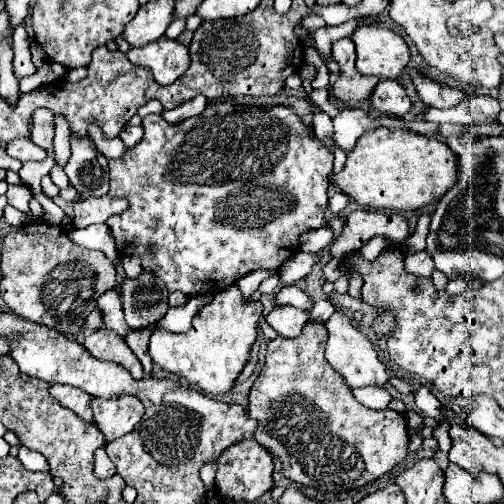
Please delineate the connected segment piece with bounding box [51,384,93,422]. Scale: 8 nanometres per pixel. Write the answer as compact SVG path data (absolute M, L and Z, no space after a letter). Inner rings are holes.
M53 384L51 396L55 396L63 406L73 410L83 422L93 422L93 412L89 406L93 398L87 392L81 392L79 388L65 386L65 384Z

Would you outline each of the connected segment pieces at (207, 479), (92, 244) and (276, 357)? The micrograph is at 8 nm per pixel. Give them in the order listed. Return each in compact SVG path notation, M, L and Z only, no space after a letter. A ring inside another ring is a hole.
M215 461L204 464L200 470L200 478L203 481L207 491L211 491L214 489L214 478L216 470L217 467Z
M93 224L93 226L87 226L87 228L83 228L83 230L73 228L73 230L69 230L67 234L69 234L69 238L71 238L75 244L79 244L79 246L83 246L83 248L99 248L99 250L103 250L113 264L119 260L119 254L117 254L117 250L115 250L113 236L111 236L107 224Z
M307 322L297 338L277 336L267 344L265 364L249 392L249 416L259 422L253 438L283 462L283 474L323 492L361 488L387 474L407 456L405 416L359 404L351 388L325 360L323 322Z

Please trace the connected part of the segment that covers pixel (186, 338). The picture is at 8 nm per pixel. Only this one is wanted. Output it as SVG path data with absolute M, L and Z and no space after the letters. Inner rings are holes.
M229 286L225 288L225 292L217 292L213 302L207 304L195 318L193 318L193 326L189 332L181 332L181 334L173 334L167 330L157 330L151 334L149 338L149 354L153 358L153 362L157 362L163 370L173 372L181 378L185 378L191 386L197 386L201 392L205 394L225 394L231 390L235 378L239 376L239 372L243 370L245 362L249 360L249 350L257 338L257 322L261 318L261 302L245 302L239 296L237 286Z

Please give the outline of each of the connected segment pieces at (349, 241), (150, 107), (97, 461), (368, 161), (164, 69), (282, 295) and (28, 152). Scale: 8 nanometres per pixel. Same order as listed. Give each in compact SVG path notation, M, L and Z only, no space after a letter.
M355 210L347 216L345 230L333 242L331 254L333 258L341 258L349 250L357 252L373 236L385 236L395 242L403 242L407 238L407 220L401 214Z
M149 100L147 104L143 104L139 110L137 110L137 114L141 116L141 118L145 118L145 116L149 116L149 114L161 114L163 112L163 106L161 106L161 102L157 102L157 100Z
M105 446L97 449L94 454L94 473L97 478L109 478L115 474L115 466L105 453Z
M375 128L361 134L343 172L331 176L335 186L361 206L409 212L443 198L457 184L457 154L433 136L409 130Z
M165 36L149 42L145 48L131 48L127 58L135 66L149 68L157 84L173 84L191 64L189 50L177 40L167 40Z
M295 285L285 286L276 296L276 305L292 305L303 310L311 310L313 302L310 298Z
M15 138L7 144L7 154L21 160L21 162L27 162L27 160L43 160L47 156L47 150L43 150L41 146L37 146L33 140L27 140L27 138Z

